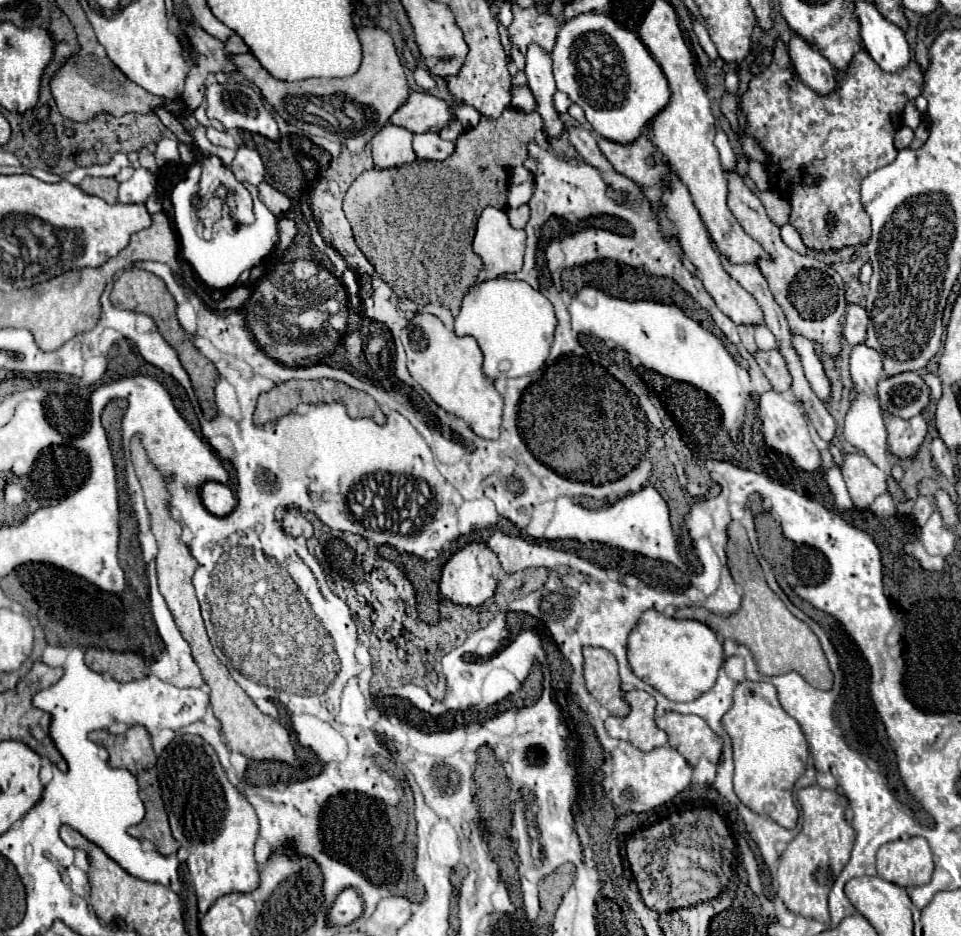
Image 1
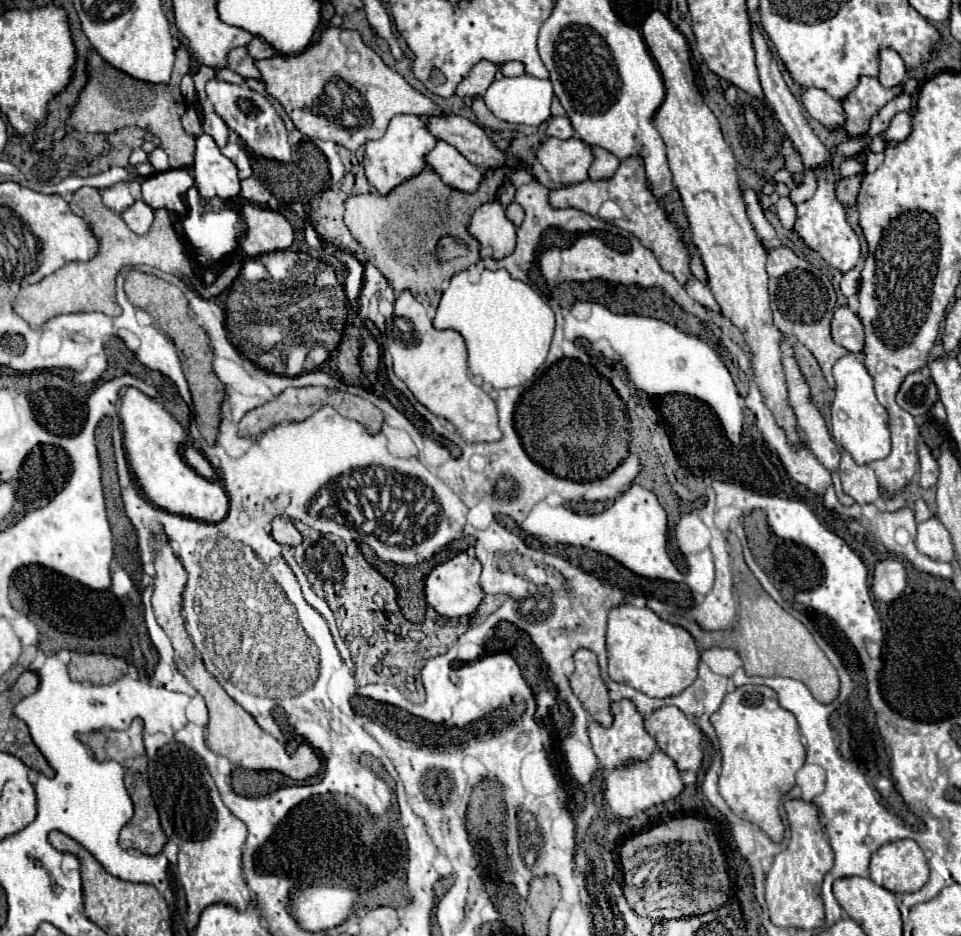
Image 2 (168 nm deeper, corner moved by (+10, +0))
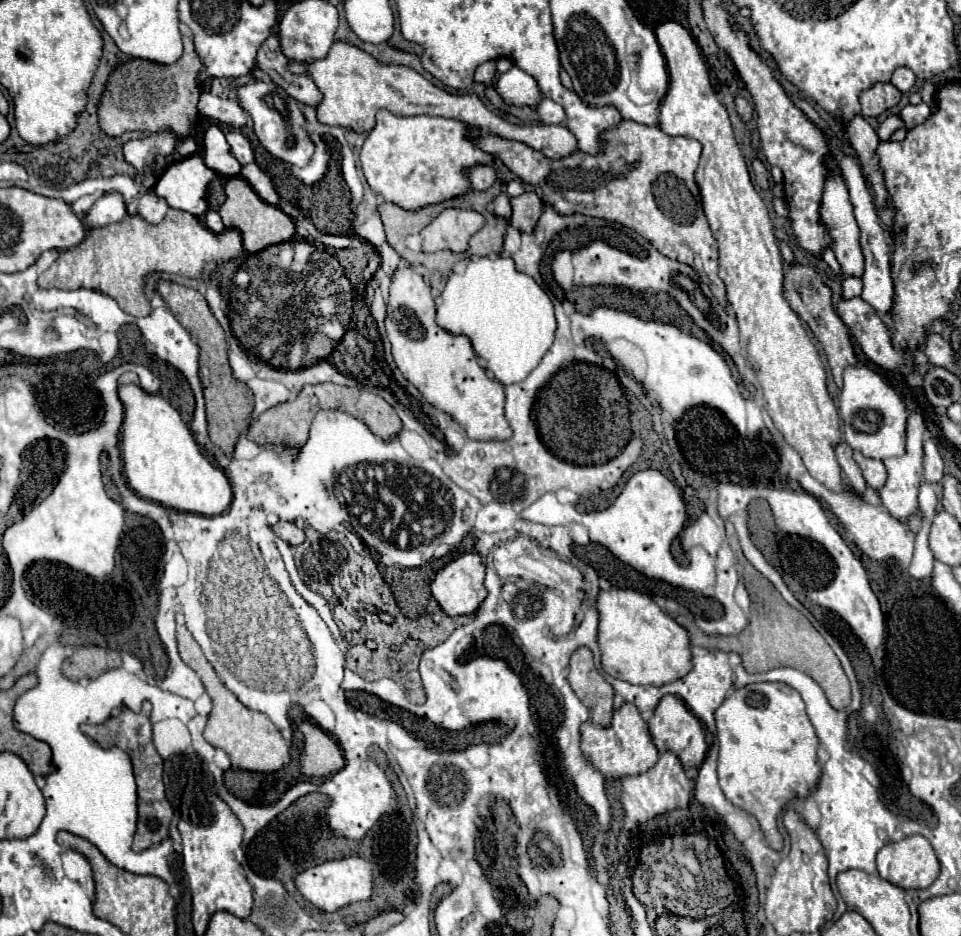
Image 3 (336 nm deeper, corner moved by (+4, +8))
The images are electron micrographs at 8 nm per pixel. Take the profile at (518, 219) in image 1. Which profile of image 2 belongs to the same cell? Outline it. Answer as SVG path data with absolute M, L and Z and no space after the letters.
M510 203L510 205L506 207L506 217L518 227L518 225L522 223L522 219L524 219L524 209L522 209L518 203Z

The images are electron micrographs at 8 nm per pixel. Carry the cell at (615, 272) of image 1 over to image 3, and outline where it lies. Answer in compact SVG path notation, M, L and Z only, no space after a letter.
M598 285L598 287L574 287L570 293L566 293L566 299L582 315L590 315L596 307L610 307L610 309L618 309L618 311L626 311L630 315L636 315L644 321L652 319L652 321L662 321L662 323L668 323L668 325L676 325L684 333L690 333L690 335L694 335L694 337L698 337L706 343L710 341L708 335L698 325L694 325L692 317L668 293L646 293L646 291L632 291L632 289L624 289L624 287Z

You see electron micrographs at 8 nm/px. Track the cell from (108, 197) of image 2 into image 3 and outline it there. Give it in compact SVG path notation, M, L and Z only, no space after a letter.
M118 193L112 195L102 195L86 213L84 217L84 225L88 229L92 227L104 227L116 221L122 221L126 217L126 207L124 207L124 199Z

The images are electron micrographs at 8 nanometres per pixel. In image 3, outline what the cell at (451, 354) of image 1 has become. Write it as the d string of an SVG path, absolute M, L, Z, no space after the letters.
M402 267L396 269L392 275L390 285L390 299L386 309L386 333L392 343L392 355L396 361L396 367L400 373L416 385L420 395L434 407L442 409L444 413L452 415L456 423L460 423L466 431L466 435L474 441L506 441L512 437L512 429L504 417L504 387L488 377L488 373L478 365L478 357L472 349L472 343L468 337L456 337L446 333L442 327L436 325L436 305L430 295L430 287L424 283L422 275L414 271L414 267Z

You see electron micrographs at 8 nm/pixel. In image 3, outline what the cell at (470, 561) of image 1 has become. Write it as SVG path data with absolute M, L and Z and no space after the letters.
M466 553L440 569L432 581L432 597L448 615L472 615L486 599L484 563L478 553Z

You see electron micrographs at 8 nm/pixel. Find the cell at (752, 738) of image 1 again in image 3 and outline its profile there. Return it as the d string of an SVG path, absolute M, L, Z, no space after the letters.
M784 683L746 685L724 699L714 713L720 745L718 779L728 801L754 815L774 851L782 849L778 815L794 797L816 791L822 775L818 763L818 737L798 691Z

